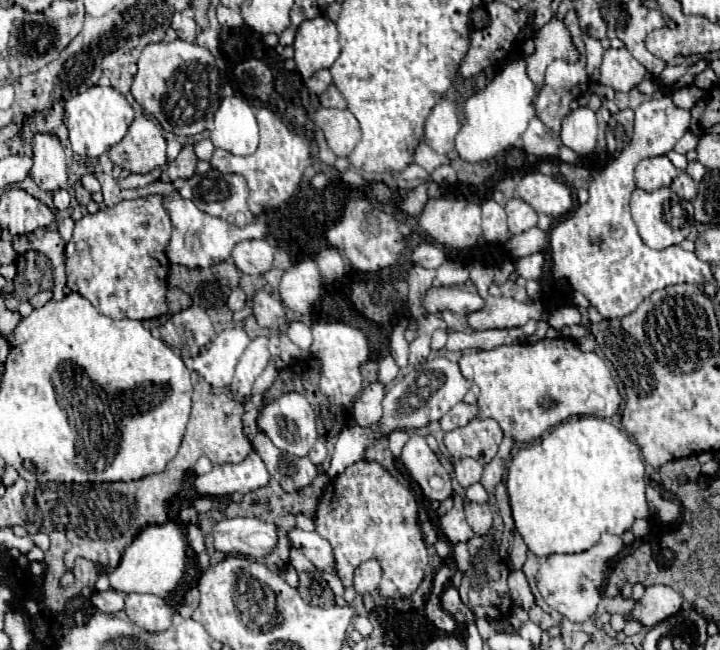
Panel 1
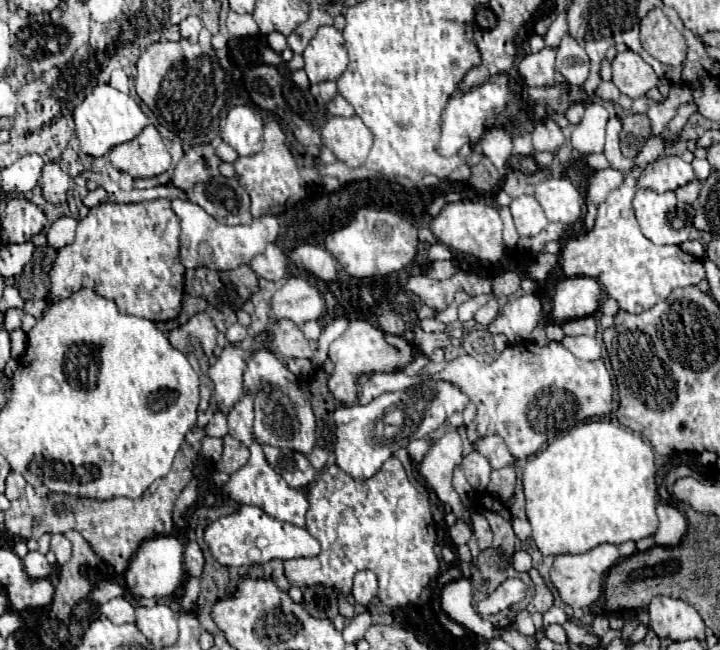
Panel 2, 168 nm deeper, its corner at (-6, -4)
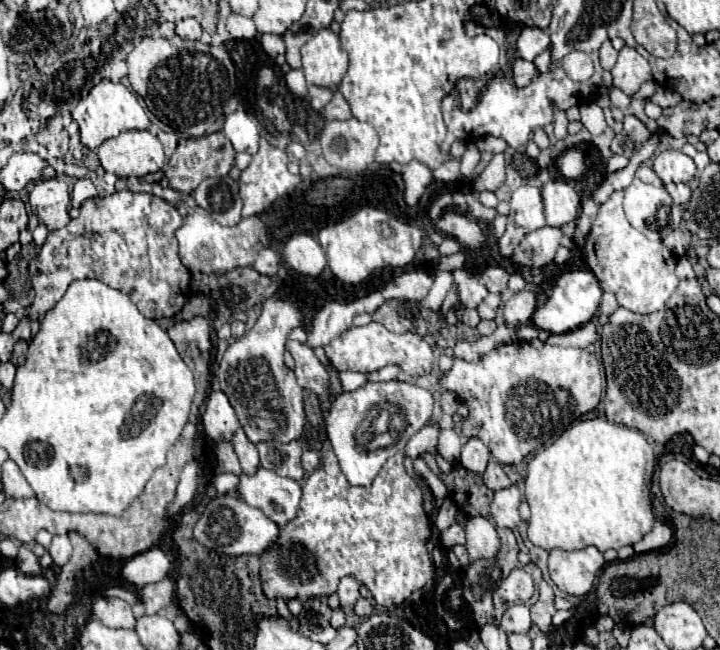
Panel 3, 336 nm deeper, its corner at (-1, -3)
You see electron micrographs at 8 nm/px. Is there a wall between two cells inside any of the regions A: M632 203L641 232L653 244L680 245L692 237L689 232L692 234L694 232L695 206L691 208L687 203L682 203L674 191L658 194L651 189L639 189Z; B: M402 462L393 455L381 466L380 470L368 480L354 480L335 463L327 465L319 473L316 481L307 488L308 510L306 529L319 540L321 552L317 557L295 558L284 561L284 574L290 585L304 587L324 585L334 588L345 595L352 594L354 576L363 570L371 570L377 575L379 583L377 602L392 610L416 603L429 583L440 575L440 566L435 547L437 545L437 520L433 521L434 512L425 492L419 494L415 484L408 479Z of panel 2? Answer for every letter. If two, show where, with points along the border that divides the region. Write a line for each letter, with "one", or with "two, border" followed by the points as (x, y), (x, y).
A: one
B: one

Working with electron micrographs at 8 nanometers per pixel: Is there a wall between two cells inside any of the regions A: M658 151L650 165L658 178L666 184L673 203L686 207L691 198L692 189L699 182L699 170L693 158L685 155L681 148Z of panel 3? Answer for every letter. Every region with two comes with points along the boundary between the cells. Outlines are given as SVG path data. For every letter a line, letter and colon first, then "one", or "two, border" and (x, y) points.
A: two, border (666, 185), (684, 182), (691, 189)

